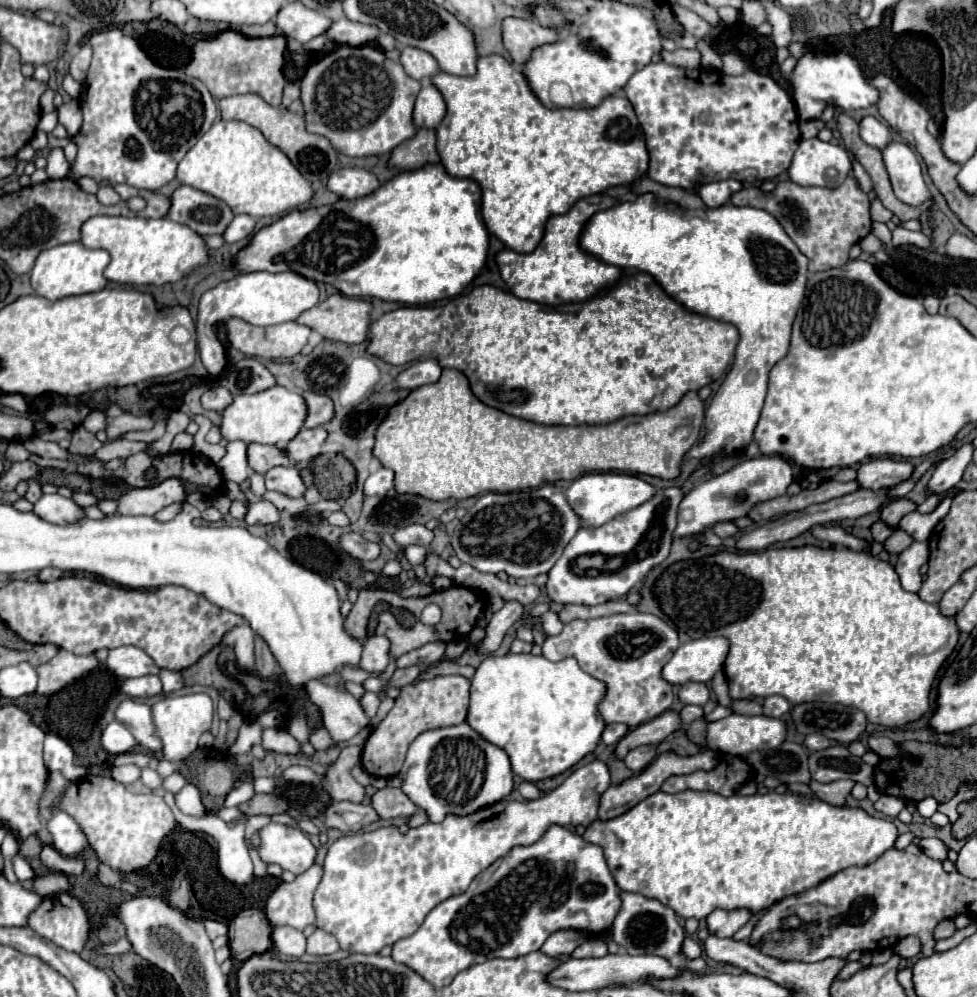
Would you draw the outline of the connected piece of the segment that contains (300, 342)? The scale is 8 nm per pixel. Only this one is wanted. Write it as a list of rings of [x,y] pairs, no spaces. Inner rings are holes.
[[[231,318],[227,322],[229,344],[245,356],[261,358],[291,358],[303,350],[309,340],[311,328],[299,322],[285,322],[277,326],[259,328],[245,320]]]

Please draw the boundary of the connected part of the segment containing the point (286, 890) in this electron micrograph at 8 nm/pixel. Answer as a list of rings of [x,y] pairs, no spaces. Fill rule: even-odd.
[[[313,864],[303,874],[299,874],[293,882],[283,882],[267,900],[265,914],[271,922],[271,926],[291,926],[295,930],[305,930],[309,924],[315,924],[315,912],[313,912],[313,892],[323,876],[323,868]]]

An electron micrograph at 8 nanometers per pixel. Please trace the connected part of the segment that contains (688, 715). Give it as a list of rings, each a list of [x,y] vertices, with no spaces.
[[[683,706],[683,710],[679,712],[681,714],[681,720],[685,724],[697,720],[697,718],[703,718],[703,708],[701,706]]]

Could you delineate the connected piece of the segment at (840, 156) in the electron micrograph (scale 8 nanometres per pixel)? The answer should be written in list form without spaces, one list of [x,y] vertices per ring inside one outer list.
[[[819,138],[801,140],[789,166],[789,178],[799,186],[837,188],[851,172],[851,158],[845,148]]]

